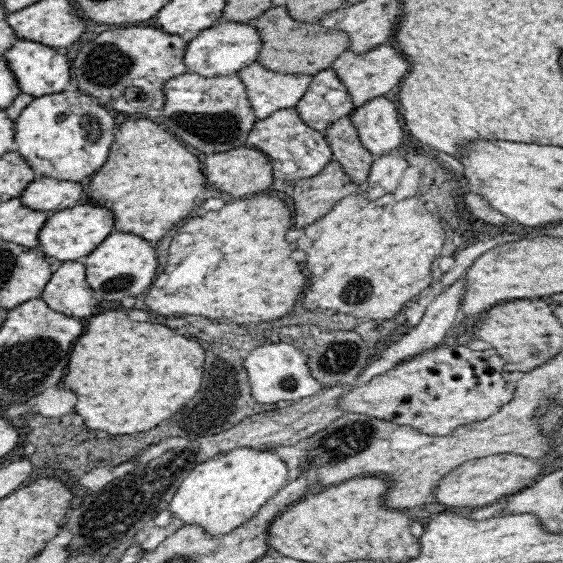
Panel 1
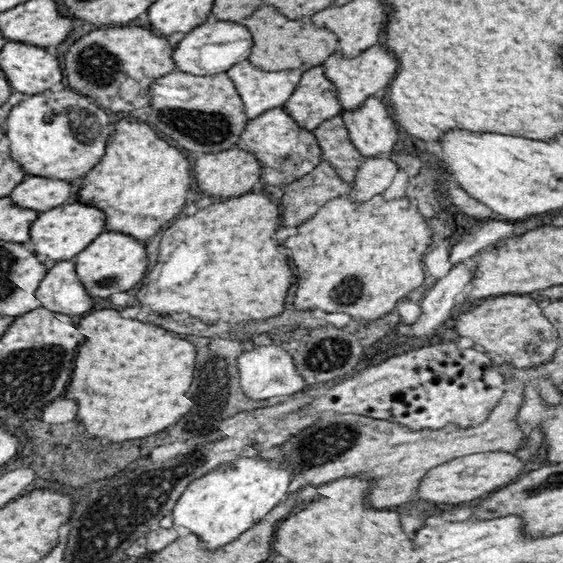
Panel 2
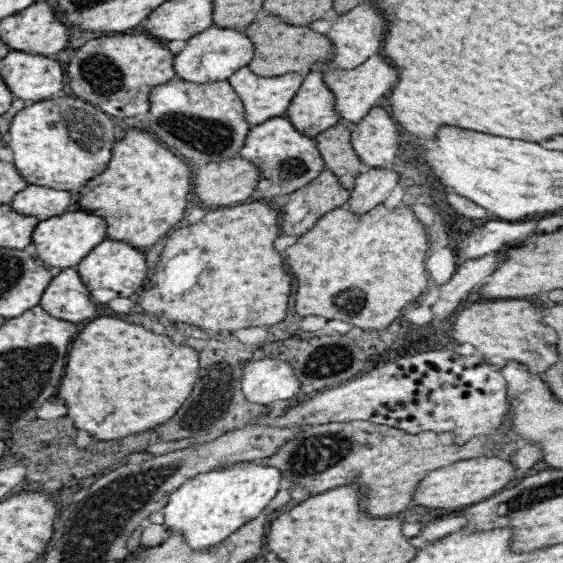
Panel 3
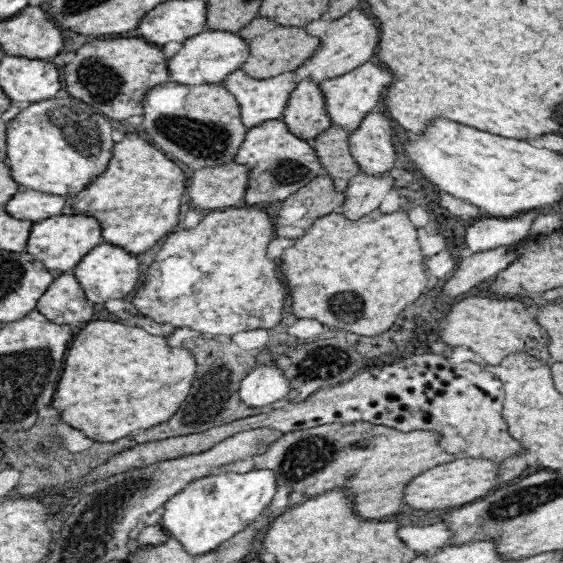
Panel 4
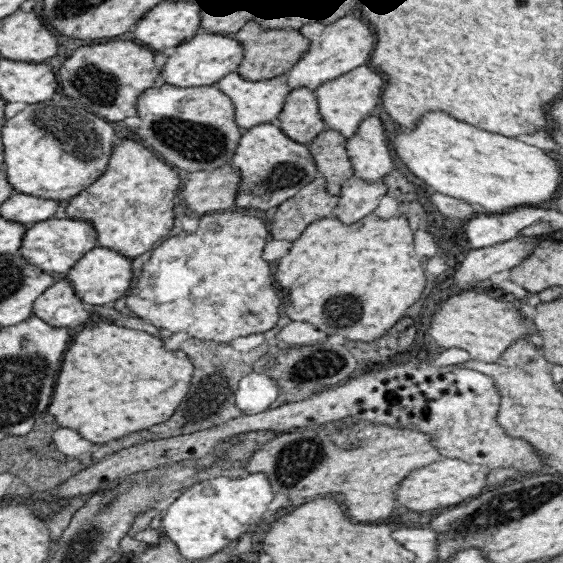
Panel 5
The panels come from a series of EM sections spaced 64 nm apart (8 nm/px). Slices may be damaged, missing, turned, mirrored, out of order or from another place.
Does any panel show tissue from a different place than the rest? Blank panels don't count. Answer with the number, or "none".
none

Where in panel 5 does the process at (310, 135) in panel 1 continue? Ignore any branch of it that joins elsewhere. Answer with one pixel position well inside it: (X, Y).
(272, 167)

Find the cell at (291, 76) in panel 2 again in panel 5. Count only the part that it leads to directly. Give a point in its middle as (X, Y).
(255, 103)

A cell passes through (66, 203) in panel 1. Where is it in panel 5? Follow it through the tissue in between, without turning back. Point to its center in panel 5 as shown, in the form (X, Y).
(22, 208)

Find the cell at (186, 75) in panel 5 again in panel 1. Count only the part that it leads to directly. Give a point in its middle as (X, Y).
(227, 47)

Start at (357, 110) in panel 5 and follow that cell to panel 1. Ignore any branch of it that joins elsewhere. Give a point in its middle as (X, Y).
(373, 74)

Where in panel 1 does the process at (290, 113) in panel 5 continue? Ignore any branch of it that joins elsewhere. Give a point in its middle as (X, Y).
(325, 102)

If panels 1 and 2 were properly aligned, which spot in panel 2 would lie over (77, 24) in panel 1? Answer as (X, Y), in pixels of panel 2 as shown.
(71, 20)

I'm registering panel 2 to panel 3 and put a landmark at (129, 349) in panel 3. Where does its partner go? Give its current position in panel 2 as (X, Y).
(123, 345)

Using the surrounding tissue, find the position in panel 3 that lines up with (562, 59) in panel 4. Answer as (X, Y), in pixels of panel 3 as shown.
(562, 59)

